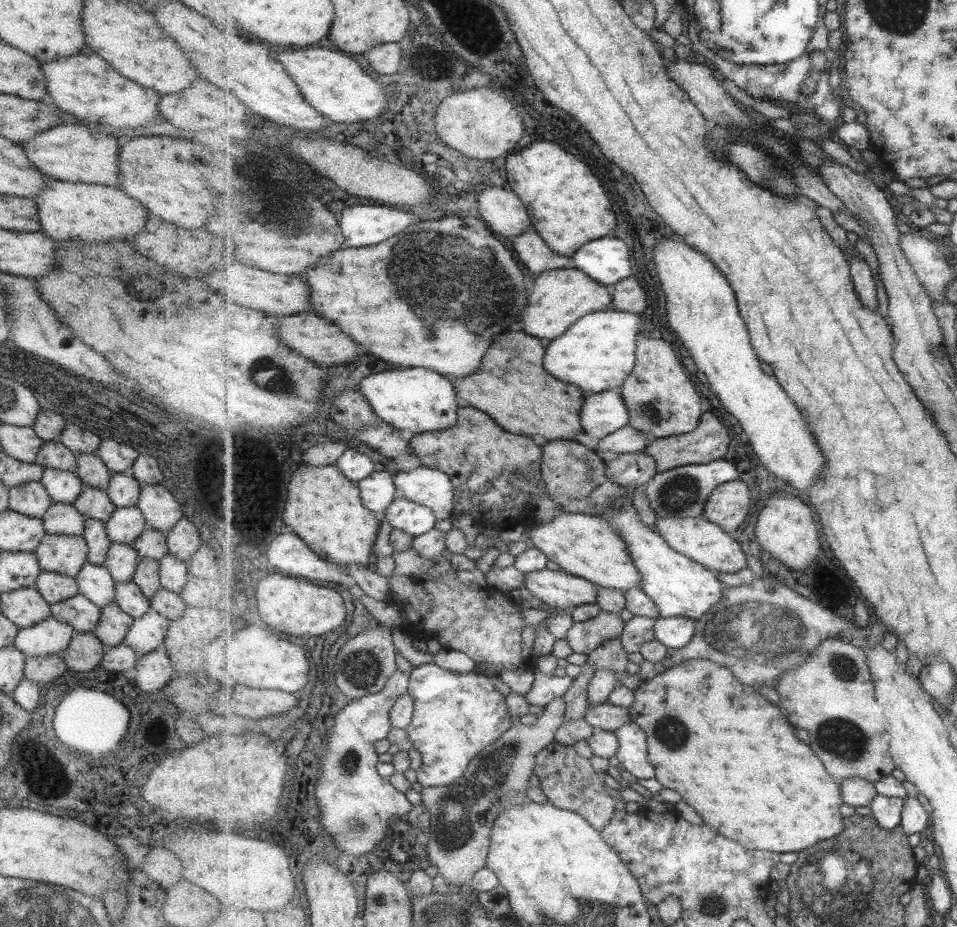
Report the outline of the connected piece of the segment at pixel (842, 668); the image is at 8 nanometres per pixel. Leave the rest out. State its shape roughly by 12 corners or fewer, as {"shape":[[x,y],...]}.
{"shape":[[829,639],[776,686],[840,785],[898,768],[863,649]]}

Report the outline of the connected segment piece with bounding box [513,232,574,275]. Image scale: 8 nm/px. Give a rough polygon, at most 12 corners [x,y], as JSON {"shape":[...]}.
{"shape":[[537,232],[513,239],[515,250],[533,274],[574,266]]}

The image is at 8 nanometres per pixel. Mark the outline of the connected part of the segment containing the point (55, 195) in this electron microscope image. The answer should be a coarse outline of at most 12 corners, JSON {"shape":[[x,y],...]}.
{"shape":[[48,179],[31,199],[54,240],[130,242],[149,217],[119,188]]}

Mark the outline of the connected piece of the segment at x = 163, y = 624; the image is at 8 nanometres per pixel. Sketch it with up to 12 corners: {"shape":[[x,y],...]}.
{"shape":[[150,610],[132,621],[122,644],[138,656],[162,645],[169,624]]}

